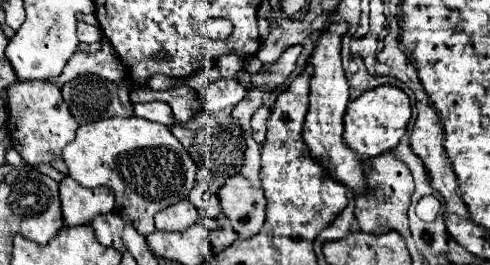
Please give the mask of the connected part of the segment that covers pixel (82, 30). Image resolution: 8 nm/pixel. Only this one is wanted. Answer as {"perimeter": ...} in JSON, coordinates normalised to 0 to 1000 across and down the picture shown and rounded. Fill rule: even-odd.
{"perimeter":[[[159,79],[159,87],[155,87],[155,125],[159,125],[159,147],[163,147],[167,162],[192,162],[192,155],[204,155],[204,147],[208,147],[204,109],[192,102],[192,94],[180,94],[180,87],[171,87],[171,79]]]}

